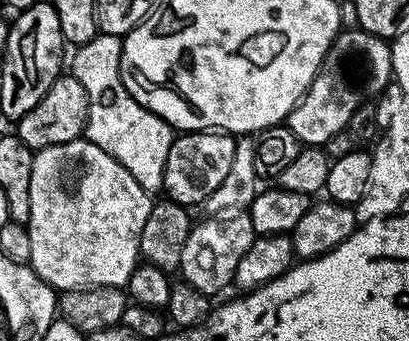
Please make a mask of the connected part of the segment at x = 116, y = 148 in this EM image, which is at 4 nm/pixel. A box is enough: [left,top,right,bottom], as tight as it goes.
[70,36,176,194]

